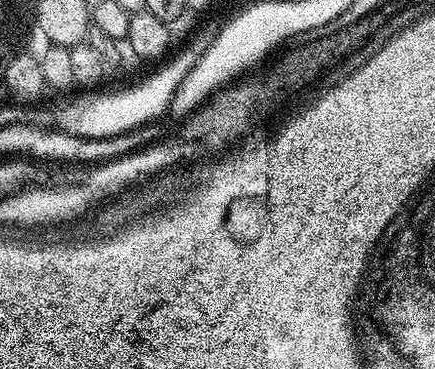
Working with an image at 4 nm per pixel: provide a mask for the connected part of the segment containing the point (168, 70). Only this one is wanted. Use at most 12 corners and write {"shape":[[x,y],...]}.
{"shape":[[173,53],[137,86],[70,103],[55,125],[116,137],[171,107],[188,54]]}

